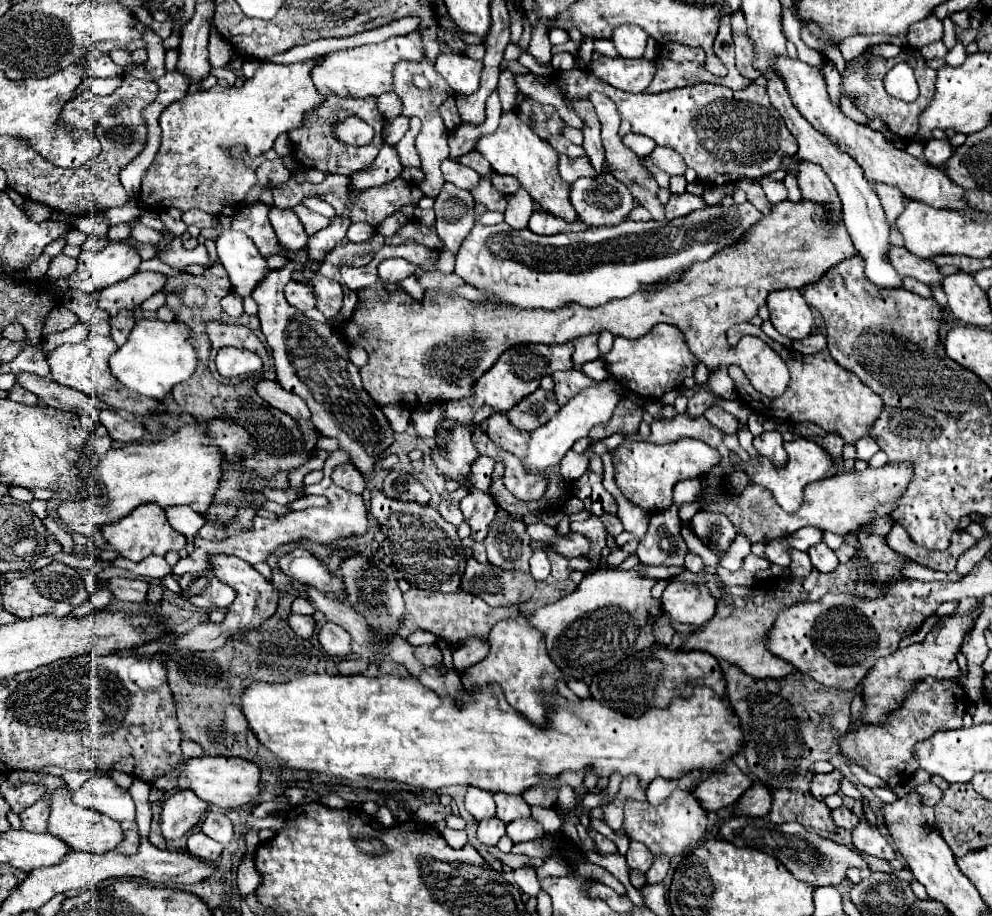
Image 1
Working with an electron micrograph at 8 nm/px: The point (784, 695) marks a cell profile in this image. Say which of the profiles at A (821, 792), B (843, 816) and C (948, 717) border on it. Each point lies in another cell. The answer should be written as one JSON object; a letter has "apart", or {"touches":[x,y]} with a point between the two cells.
{"A":{"touches":[811,792]},"B":{"touches":[835,822]},"C":{"touches":[842,738]}}

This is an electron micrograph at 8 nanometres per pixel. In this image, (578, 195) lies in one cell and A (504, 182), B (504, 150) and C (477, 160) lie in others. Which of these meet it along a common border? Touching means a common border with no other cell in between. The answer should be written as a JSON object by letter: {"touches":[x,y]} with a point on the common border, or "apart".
{"A":"apart","B":{"touches":[573,204]},"C":"apart"}

